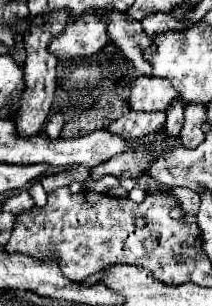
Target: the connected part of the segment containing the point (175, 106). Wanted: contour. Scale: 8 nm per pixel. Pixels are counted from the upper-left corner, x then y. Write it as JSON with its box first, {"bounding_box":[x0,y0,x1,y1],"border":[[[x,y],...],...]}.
{"bounding_box":[165,97,185,137],"border":[[[179,97],[173,99],[167,109],[167,123],[165,123],[165,133],[169,137],[179,137],[179,131],[183,127],[183,113],[185,113],[185,103]]]}

